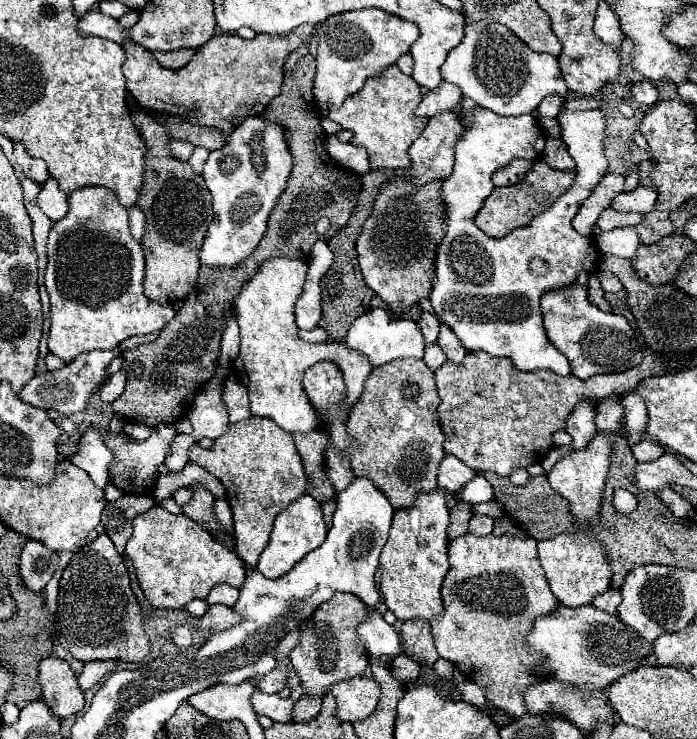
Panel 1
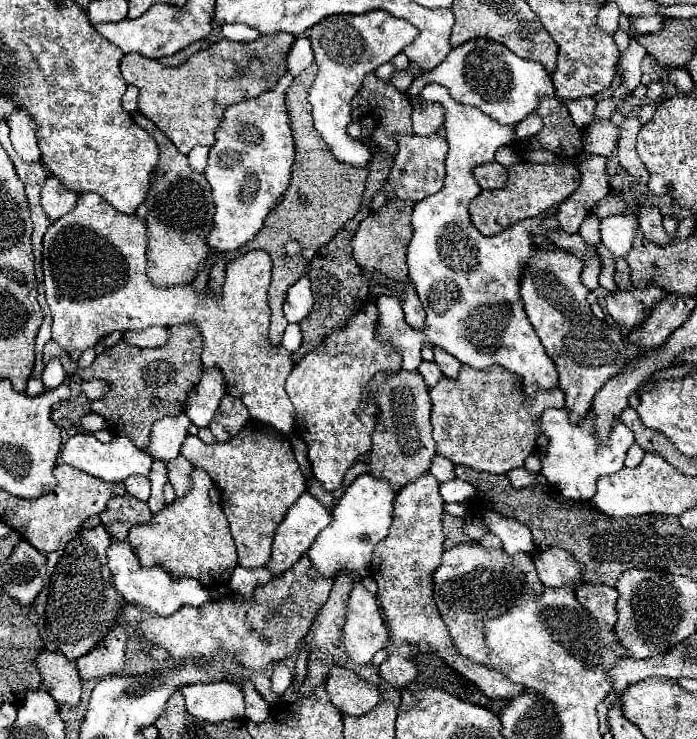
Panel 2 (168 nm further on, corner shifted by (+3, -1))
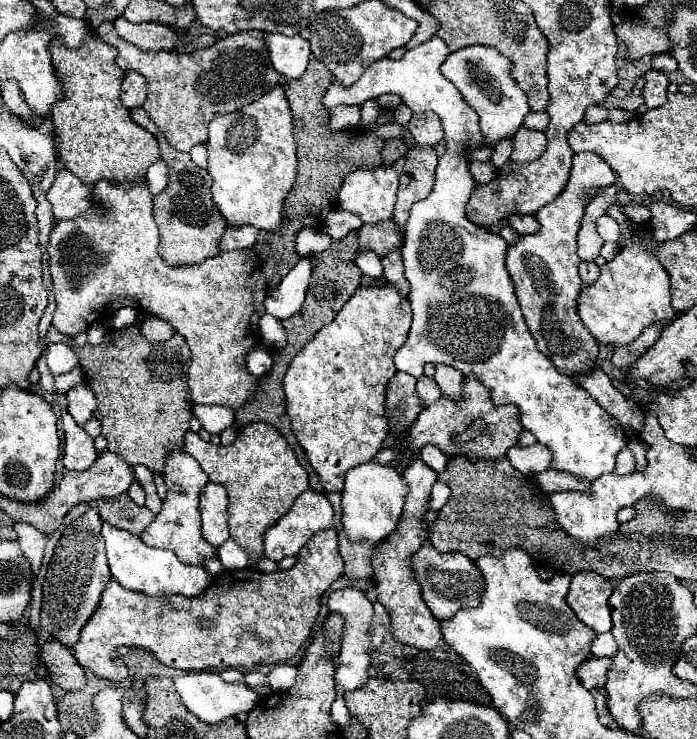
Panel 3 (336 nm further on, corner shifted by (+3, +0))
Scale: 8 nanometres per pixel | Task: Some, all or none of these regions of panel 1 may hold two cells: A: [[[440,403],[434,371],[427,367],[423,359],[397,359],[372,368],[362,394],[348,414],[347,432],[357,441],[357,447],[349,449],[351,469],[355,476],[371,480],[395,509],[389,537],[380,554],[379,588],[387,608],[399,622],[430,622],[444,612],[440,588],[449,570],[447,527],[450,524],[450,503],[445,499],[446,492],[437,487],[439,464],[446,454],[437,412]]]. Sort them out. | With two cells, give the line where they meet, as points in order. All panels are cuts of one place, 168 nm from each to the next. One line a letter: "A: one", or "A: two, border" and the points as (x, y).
A: two, border (437, 488), (430, 491), (422, 491), (414, 498), (410, 506), (395, 509)

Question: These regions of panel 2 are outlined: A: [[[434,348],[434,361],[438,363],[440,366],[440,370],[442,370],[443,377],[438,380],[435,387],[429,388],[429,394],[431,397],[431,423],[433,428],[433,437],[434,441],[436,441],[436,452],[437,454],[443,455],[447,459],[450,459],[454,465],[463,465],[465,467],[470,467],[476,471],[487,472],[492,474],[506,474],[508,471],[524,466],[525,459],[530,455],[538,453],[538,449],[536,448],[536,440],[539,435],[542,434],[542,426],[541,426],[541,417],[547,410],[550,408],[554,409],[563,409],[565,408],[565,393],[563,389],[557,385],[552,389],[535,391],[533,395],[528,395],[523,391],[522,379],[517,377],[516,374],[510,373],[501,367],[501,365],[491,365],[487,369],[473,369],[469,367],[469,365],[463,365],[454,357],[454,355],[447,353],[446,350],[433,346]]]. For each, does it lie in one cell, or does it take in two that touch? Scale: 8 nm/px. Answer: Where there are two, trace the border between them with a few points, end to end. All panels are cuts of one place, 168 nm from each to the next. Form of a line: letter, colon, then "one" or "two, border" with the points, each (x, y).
A: two, border (463, 365), (455, 378), (443, 376)

